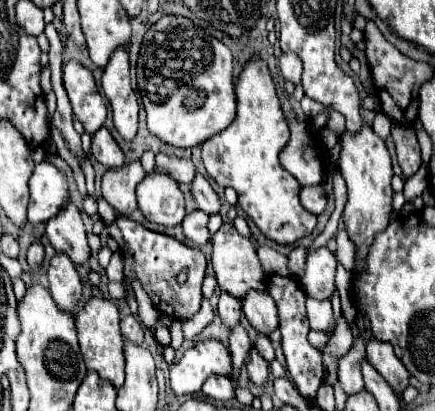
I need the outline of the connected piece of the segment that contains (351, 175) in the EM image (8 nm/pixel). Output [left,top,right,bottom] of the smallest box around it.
[337,120,391,272]

